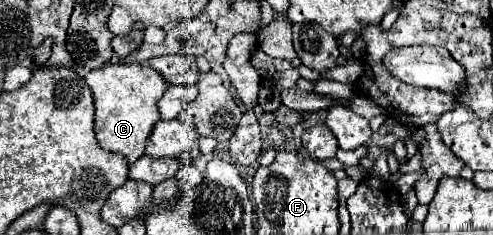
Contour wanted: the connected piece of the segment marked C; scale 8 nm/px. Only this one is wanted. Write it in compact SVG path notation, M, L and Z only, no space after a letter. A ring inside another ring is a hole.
M138 62L132 64L106 64L100 70L92 70L84 76L86 84L94 94L96 104L96 140L104 150L124 154L132 164L144 154L146 140L160 120L160 112L156 102L166 92L166 80L150 66L142 66Z

